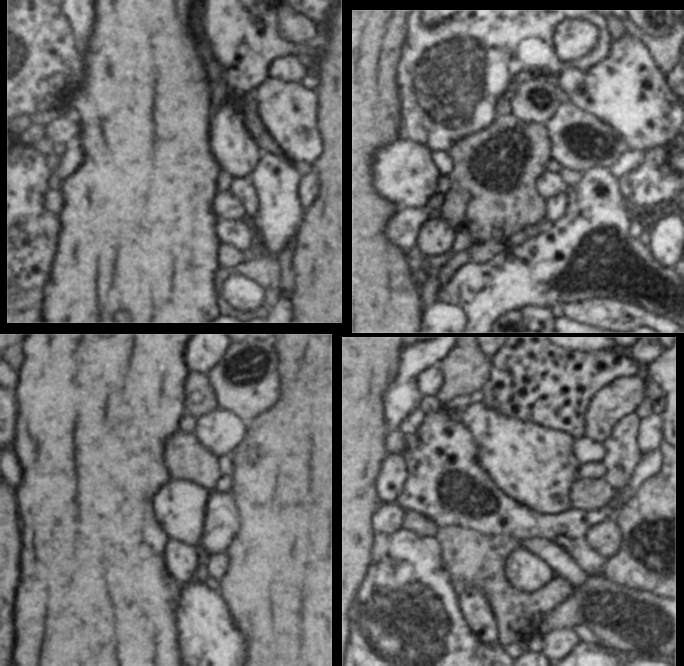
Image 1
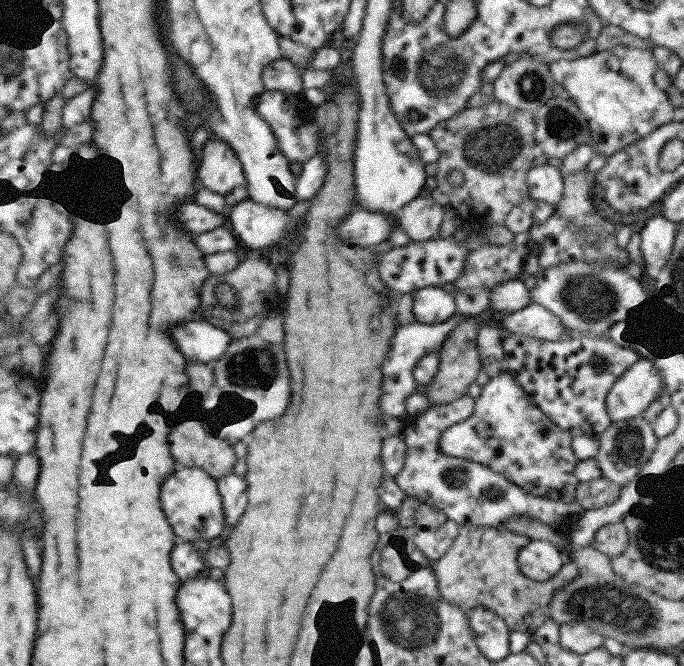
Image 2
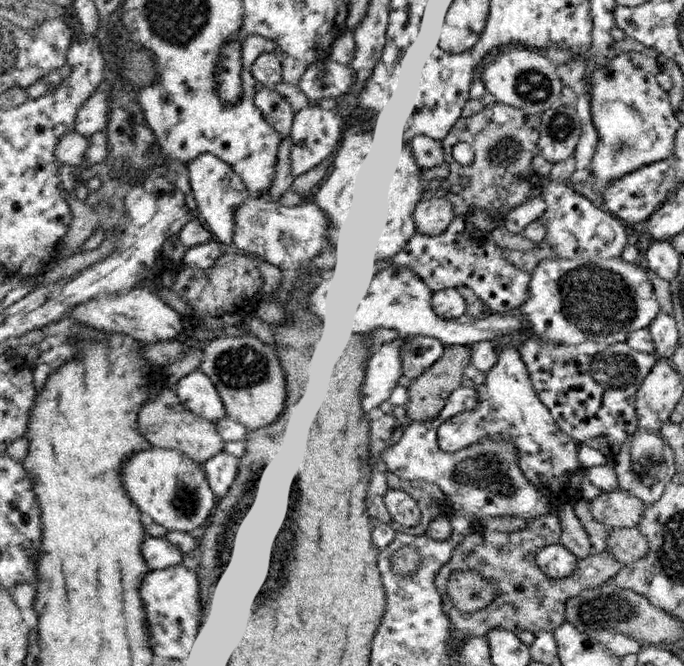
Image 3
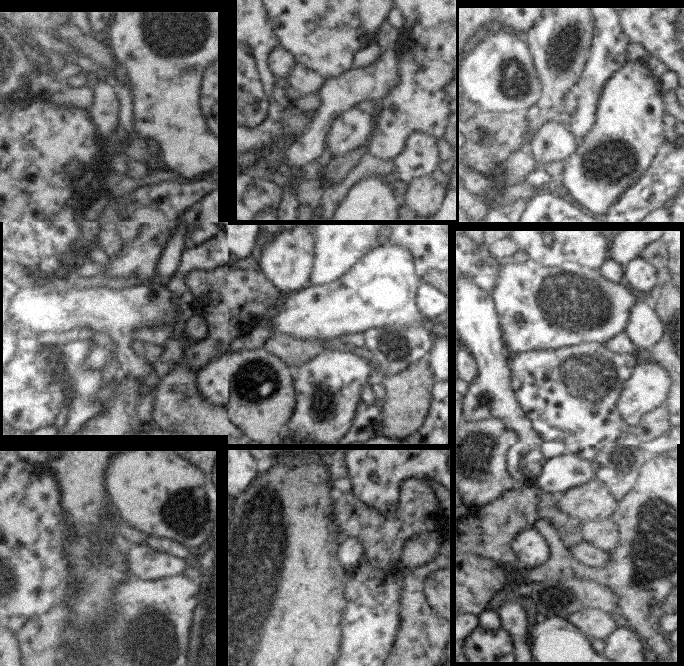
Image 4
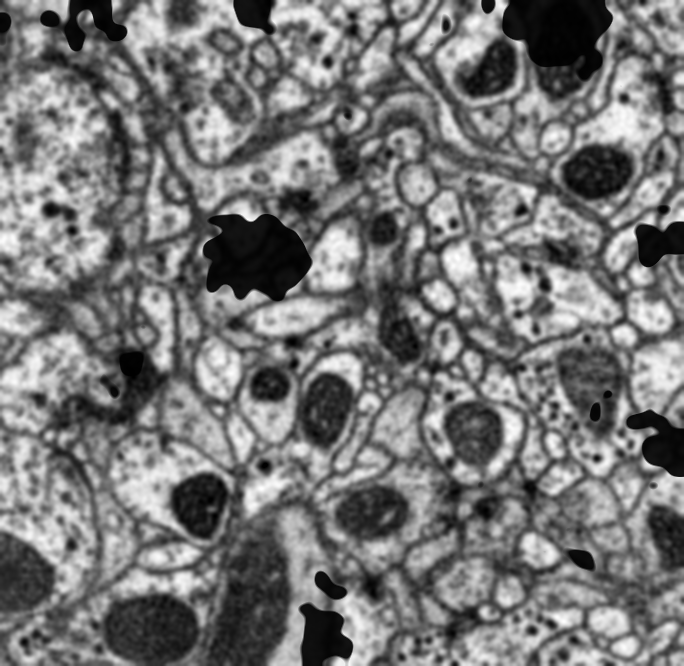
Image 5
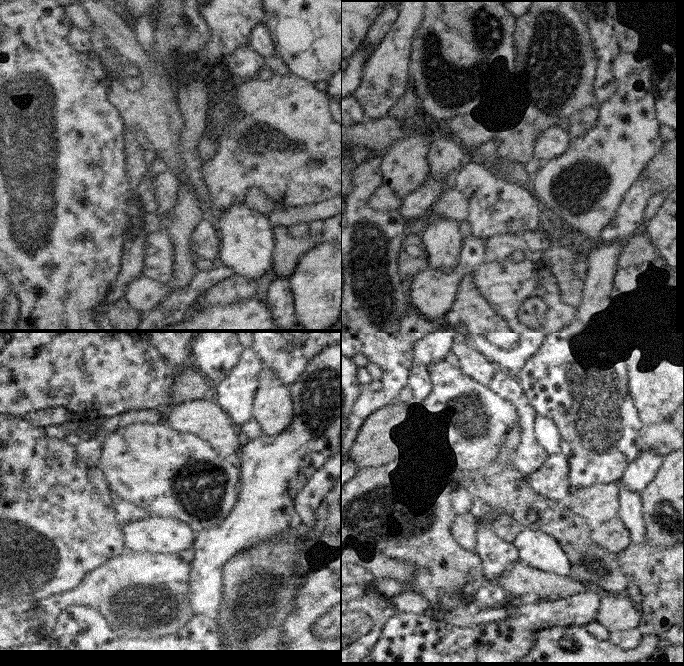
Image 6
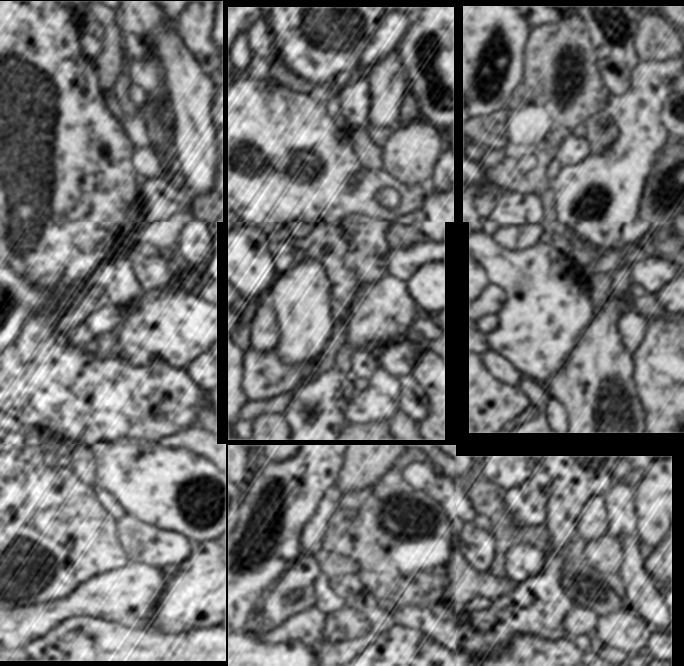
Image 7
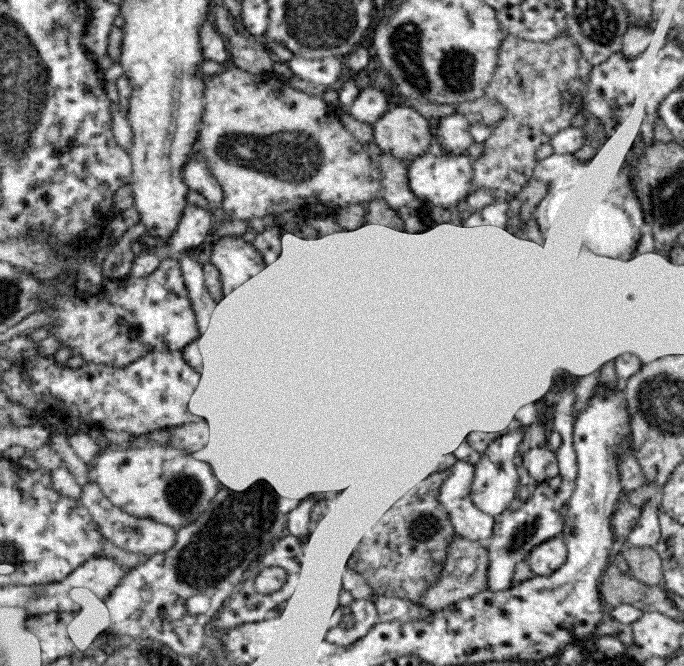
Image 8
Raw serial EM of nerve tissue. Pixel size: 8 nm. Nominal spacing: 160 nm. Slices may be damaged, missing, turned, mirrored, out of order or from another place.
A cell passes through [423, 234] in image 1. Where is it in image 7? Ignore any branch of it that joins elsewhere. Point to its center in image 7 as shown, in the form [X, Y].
[412, 154]

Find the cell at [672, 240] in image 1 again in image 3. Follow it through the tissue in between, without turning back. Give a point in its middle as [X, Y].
[663, 257]

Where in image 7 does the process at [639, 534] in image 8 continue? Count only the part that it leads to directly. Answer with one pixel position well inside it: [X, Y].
[620, 499]

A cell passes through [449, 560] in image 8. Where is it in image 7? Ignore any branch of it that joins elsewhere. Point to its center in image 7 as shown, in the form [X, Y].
[458, 582]

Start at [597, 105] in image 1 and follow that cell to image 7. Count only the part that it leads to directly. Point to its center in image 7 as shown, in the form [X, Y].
[596, 201]

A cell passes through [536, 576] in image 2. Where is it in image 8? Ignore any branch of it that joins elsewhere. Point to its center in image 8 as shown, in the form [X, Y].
[549, 556]

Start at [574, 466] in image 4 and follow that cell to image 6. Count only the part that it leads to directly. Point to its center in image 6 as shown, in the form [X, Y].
[553, 480]

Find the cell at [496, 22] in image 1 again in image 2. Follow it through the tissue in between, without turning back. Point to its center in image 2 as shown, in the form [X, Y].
[425, 70]

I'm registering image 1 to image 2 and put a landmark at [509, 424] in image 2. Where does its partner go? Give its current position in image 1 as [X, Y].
[501, 427]

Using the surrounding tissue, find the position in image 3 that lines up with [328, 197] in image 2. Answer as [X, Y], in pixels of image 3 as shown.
[312, 190]

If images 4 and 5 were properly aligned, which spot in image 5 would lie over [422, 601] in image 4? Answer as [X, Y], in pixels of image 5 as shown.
[429, 595]

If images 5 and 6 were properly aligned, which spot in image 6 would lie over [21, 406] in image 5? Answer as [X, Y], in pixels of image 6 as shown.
[19, 389]

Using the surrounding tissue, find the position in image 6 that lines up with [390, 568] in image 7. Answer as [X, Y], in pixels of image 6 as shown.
[388, 562]

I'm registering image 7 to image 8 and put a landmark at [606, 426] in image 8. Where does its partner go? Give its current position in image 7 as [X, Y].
[603, 405]

